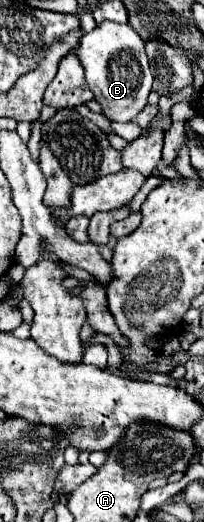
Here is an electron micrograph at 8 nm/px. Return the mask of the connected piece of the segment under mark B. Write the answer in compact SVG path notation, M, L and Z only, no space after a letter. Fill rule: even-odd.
M103 21L93 31L81 37L81 43L75 51L85 69L87 85L93 91L95 101L103 107L103 115L109 121L127 123L147 105L153 75L145 57L145 43L131 25Z

